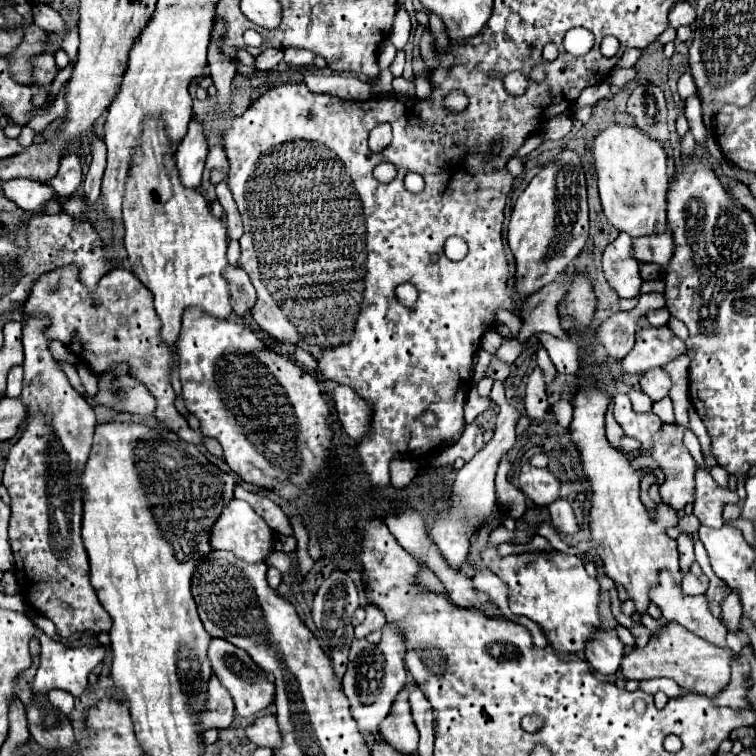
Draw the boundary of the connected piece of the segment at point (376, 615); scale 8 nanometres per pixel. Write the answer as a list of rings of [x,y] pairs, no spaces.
[[[366,606],[366,620],[360,626],[356,626],[356,638],[366,638],[370,632],[380,630],[384,624],[386,624],[384,614],[374,606]]]

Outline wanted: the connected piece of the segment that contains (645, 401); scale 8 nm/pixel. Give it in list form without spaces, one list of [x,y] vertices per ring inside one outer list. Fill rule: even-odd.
[[[630,388],[630,400],[632,400],[632,406],[636,412],[650,412],[652,410],[652,400],[642,394],[642,390],[636,390],[636,388]]]

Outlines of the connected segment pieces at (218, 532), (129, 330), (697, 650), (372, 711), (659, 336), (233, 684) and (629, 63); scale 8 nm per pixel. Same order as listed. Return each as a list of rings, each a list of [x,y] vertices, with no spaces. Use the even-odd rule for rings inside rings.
[[[232,500],[220,514],[216,526],[212,526],[212,536],[210,536],[212,548],[216,550],[230,550],[238,558],[254,564],[254,562],[264,562],[272,550],[274,542],[274,532],[270,526],[248,506],[248,502],[242,500]]]
[[[76,266],[58,268],[34,286],[32,296],[26,304],[24,314],[48,314],[52,318],[52,326],[46,330],[50,340],[62,342],[70,352],[78,356],[78,360],[86,362],[86,366],[94,374],[104,374],[118,366],[120,362],[128,364],[128,374],[142,382],[150,394],[156,398],[154,418],[176,432],[180,438],[192,444],[202,444],[202,434],[194,432],[186,418],[174,408],[174,388],[170,384],[168,366],[172,366],[172,354],[164,350],[164,342],[160,342],[160,318],[156,318],[156,310],[152,306],[152,292],[126,268],[116,268],[108,272],[96,292],[84,290],[78,280]],[[98,300],[98,308],[94,306]]]
[[[668,622],[658,632],[652,634],[644,648],[632,648],[622,658],[622,674],[626,680],[646,680],[646,678],[672,678],[682,690],[692,690],[694,694],[708,694],[714,698],[730,682],[730,662],[734,658],[728,650],[704,642],[700,636],[684,630],[680,624]]]
[[[382,628],[382,642],[380,644],[368,644],[366,640],[354,640],[350,648],[350,662],[346,668],[346,674],[342,678],[344,694],[350,700],[350,710],[354,720],[358,722],[360,732],[366,738],[372,738],[372,734],[378,730],[380,722],[388,716],[390,706],[396,698],[396,694],[406,684],[406,666],[404,666],[404,638],[402,634],[392,628]]]
[[[646,326],[636,334],[634,350],[618,364],[628,374],[644,374],[646,370],[664,366],[686,352],[686,344],[668,326]]]
[[[214,638],[210,644],[210,650],[208,650],[208,656],[212,662],[214,674],[220,678],[220,682],[224,686],[228,686],[228,692],[232,694],[232,700],[236,704],[236,712],[242,718],[250,718],[274,702],[274,682],[270,682],[266,678],[266,672],[262,672],[244,650],[240,650],[238,646],[234,646],[226,640]]]
[[[628,48],[624,54],[622,54],[622,58],[618,60],[618,68],[632,68],[634,64],[636,64],[636,60],[640,58],[640,54],[642,54],[642,50],[638,50],[638,48]]]

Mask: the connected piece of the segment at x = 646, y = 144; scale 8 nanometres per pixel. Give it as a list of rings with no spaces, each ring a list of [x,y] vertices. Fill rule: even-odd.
[[[610,126],[592,144],[598,172],[602,208],[608,222],[630,236],[654,236],[668,230],[666,192],[668,192],[668,158],[660,142],[650,140],[636,126]]]

